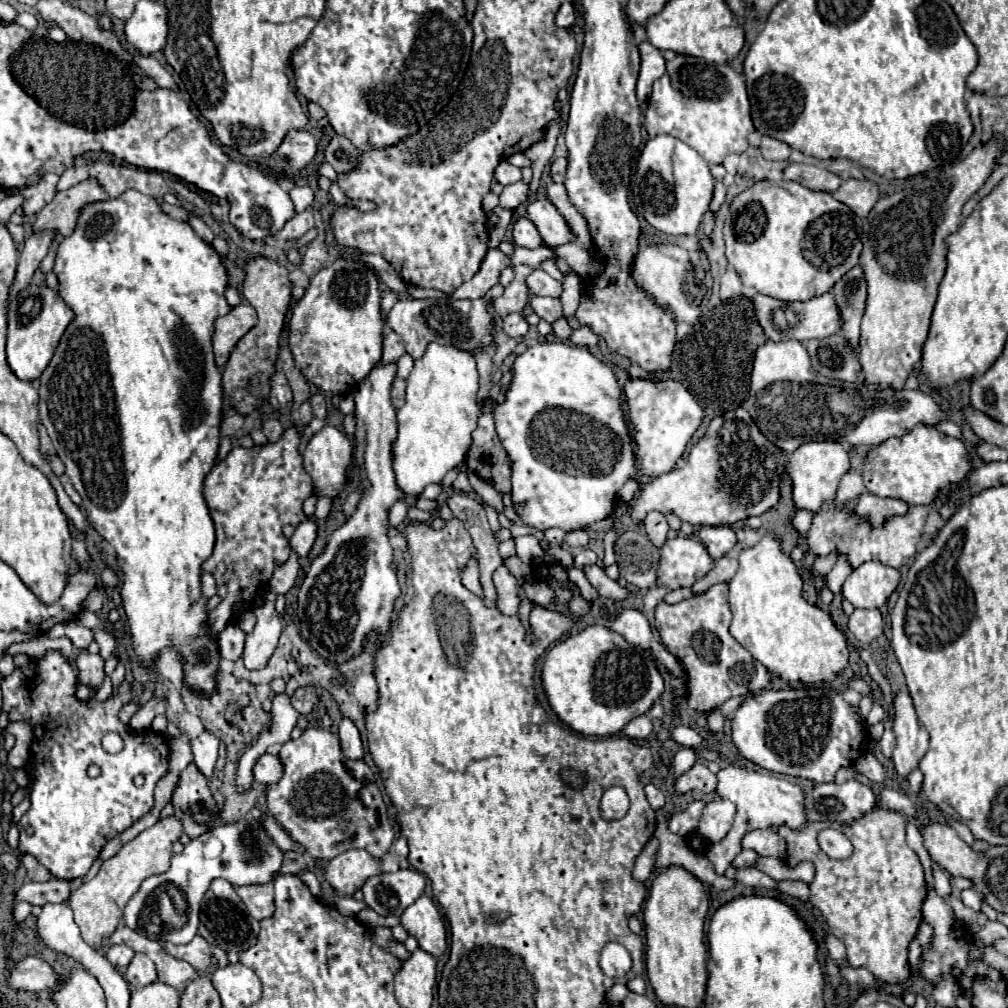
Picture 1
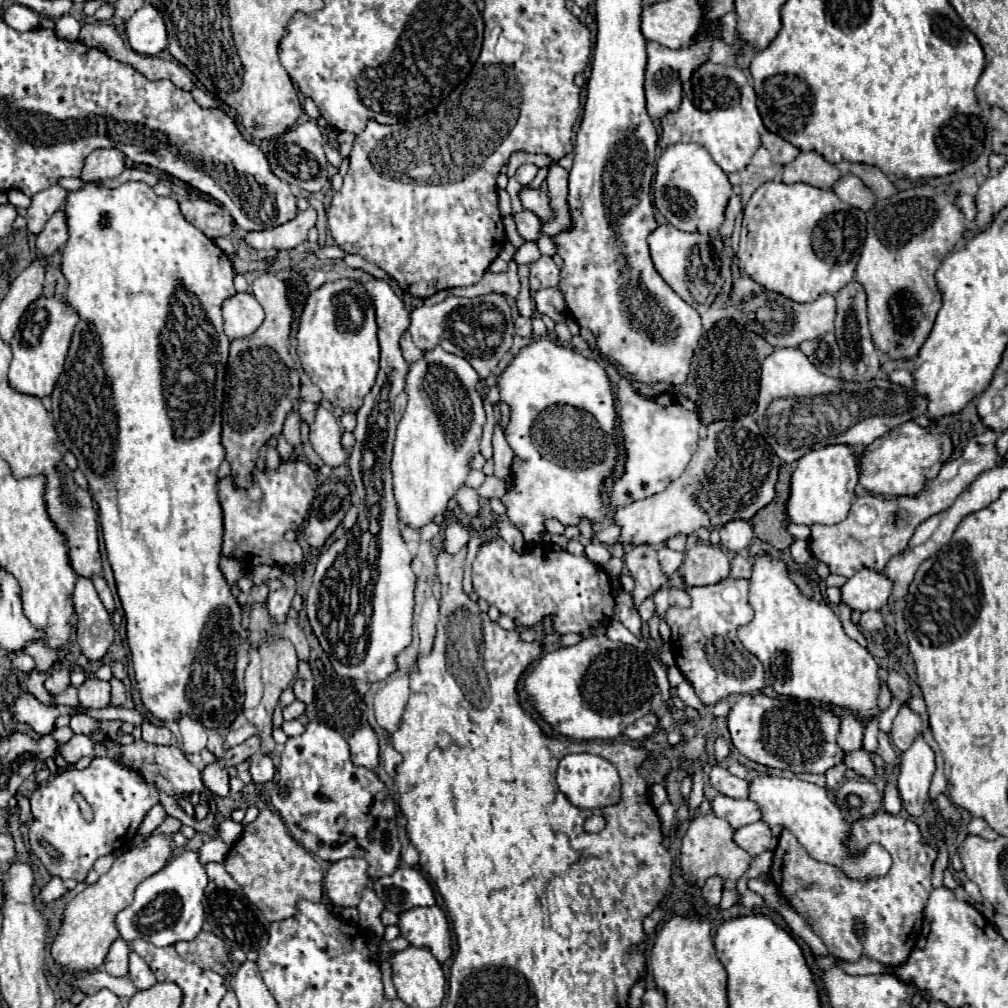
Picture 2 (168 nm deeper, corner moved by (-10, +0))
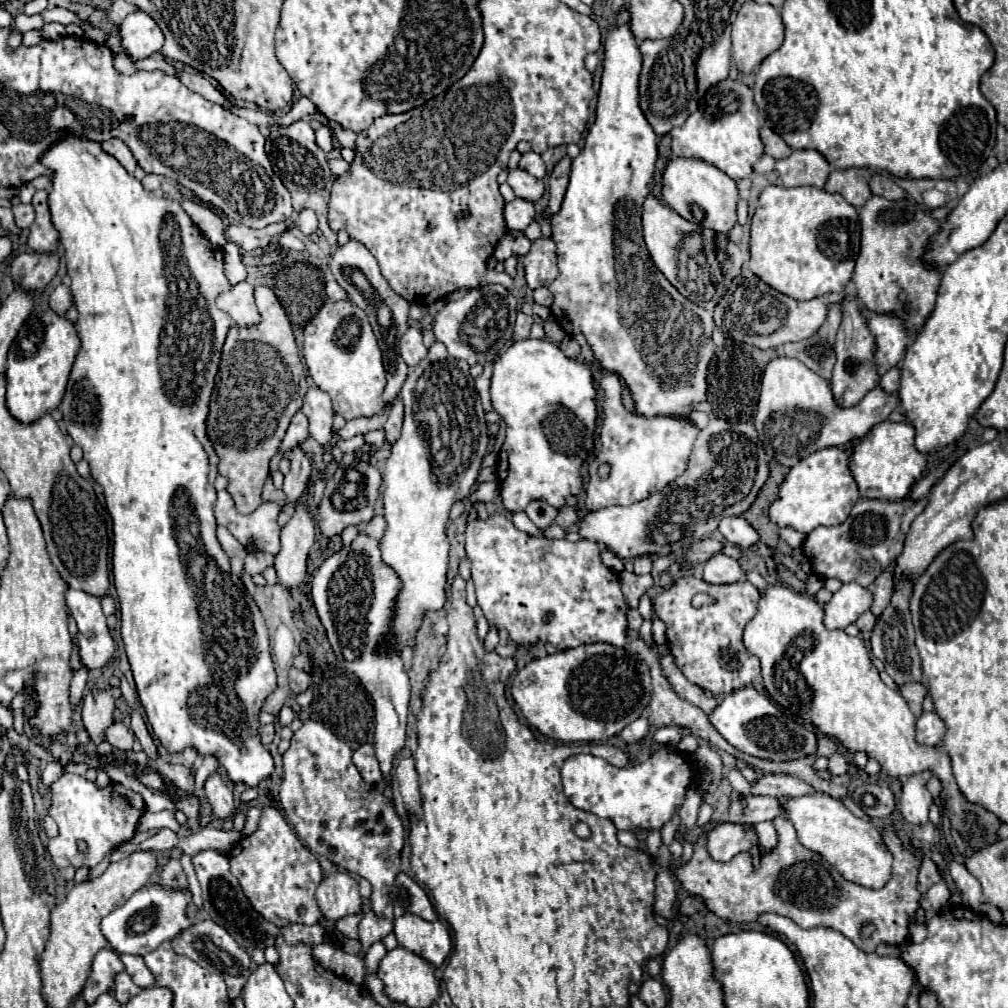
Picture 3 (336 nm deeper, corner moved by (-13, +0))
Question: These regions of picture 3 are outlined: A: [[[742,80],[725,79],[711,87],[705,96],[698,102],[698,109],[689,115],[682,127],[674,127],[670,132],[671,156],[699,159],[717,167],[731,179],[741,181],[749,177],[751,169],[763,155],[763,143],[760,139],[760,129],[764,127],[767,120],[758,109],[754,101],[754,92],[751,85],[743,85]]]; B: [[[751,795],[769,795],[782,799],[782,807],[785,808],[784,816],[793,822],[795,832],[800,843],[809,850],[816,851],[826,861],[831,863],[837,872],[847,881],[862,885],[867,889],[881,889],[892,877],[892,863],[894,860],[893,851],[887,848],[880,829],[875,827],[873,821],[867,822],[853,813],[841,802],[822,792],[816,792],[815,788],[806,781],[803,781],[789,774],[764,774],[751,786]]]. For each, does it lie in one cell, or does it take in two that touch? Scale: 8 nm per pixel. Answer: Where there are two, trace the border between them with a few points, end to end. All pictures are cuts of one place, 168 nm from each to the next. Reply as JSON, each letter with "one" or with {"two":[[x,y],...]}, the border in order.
{"A":"one","B":{"two":[[816,792],[799,796],[782,800]]}}

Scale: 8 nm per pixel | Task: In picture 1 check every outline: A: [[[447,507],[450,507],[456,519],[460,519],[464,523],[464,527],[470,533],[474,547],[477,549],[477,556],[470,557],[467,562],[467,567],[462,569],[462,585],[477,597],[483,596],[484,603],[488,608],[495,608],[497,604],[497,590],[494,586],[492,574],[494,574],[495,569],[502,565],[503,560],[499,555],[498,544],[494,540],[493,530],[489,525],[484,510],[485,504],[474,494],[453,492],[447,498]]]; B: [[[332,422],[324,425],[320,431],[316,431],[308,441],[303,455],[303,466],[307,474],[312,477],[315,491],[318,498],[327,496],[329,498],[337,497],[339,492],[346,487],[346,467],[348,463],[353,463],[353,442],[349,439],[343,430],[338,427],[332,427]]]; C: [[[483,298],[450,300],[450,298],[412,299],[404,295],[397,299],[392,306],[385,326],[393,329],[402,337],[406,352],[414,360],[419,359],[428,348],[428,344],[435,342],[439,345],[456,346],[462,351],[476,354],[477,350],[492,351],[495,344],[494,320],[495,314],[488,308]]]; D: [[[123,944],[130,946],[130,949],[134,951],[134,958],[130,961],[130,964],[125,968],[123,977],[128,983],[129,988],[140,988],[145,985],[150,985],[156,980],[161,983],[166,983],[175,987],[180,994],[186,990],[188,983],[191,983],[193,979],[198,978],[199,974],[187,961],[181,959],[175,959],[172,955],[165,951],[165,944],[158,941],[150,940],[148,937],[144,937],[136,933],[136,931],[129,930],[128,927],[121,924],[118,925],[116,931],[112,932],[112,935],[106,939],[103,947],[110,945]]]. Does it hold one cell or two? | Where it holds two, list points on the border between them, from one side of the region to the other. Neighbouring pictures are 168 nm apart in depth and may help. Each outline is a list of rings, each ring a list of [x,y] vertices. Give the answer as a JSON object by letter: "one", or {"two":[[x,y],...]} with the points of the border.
{"A":{"two":[[477,555],[478,579],[483,595]]},"B":"one","C":"one","D":{"two":[[135,954],[138,952],[143,953],[149,959],[155,967],[157,979]]}}

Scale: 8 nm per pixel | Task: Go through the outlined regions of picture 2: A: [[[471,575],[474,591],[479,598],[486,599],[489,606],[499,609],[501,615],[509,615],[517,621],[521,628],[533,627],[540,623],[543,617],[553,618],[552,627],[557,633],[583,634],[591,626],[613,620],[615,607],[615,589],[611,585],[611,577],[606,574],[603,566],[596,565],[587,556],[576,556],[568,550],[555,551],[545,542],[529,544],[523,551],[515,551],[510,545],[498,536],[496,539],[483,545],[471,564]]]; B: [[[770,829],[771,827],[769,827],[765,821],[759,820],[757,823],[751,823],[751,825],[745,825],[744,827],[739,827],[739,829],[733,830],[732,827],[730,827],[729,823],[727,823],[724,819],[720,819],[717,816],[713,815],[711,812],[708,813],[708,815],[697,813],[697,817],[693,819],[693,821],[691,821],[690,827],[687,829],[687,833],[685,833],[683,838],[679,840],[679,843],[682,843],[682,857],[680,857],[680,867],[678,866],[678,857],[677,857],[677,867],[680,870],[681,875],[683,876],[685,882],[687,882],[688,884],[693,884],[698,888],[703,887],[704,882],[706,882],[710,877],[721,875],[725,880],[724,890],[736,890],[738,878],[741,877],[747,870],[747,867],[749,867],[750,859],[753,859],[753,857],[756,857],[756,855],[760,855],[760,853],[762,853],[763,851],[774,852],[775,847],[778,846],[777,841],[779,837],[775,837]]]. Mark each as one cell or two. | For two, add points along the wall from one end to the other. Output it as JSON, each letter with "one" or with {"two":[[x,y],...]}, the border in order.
{"A":"one","B":{"two":[[733,830],[732,838],[748,853],[750,858]]}}

